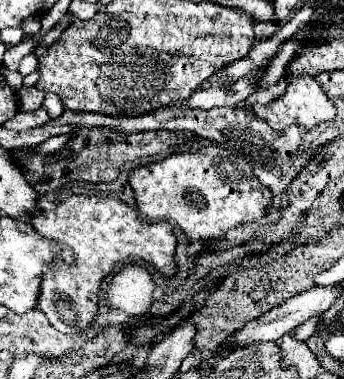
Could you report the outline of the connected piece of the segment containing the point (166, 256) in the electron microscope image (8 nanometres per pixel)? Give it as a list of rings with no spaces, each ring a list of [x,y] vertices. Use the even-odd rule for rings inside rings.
[[[71,196],[51,212],[35,212],[31,216],[31,224],[41,236],[71,246],[75,254],[75,262],[71,266],[53,264],[53,268],[45,272],[45,280],[41,284],[37,308],[59,332],[81,332],[93,324],[95,308],[101,300],[101,286],[121,262],[145,262],[147,266],[155,266],[155,270],[165,278],[173,278],[177,274],[177,238],[173,226],[167,220],[147,222],[139,212],[135,212],[135,208],[121,200]]]

